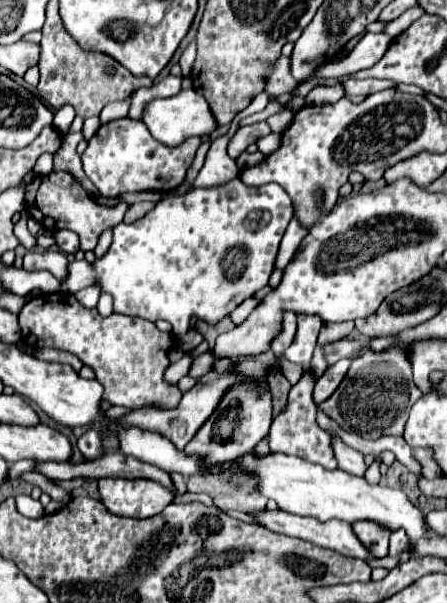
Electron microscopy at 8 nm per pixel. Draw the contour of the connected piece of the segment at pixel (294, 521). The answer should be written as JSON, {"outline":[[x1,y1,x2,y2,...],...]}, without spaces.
{"outline":[[280,509,262,511,262,515,254,515,254,519,274,533,294,535,294,537,318,543,326,549,340,551,342,555,350,555,356,559,366,559,370,555,366,551,366,547,362,547,362,543,358,543,358,537,354,535,352,527,348,523,342,523,340,519,318,521,314,517,290,515]]}

